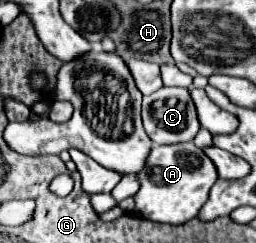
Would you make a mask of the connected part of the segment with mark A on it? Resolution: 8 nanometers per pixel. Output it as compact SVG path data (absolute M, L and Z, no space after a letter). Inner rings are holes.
M176 143L164 147L154 145L148 163L140 173L140 191L136 193L136 215L160 223L182 225L198 215L216 179L216 165L194 143Z

